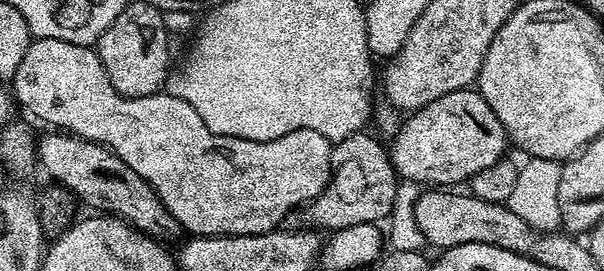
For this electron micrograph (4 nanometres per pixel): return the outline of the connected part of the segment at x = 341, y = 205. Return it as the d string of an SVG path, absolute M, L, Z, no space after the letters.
M367 132L348 135L332 147L332 178L322 194L309 203L306 218L311 227L335 232L357 224L387 221L393 210L399 179L389 151Z

